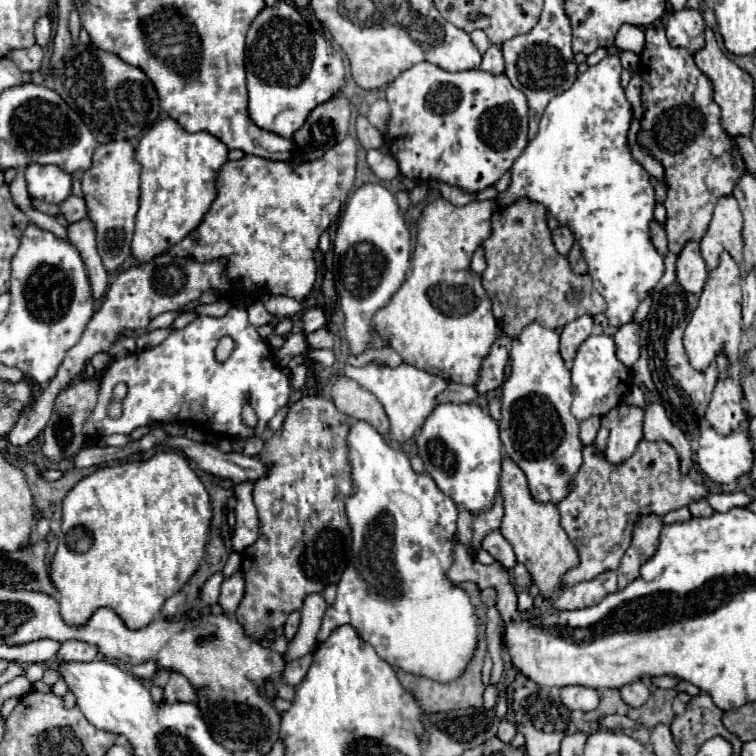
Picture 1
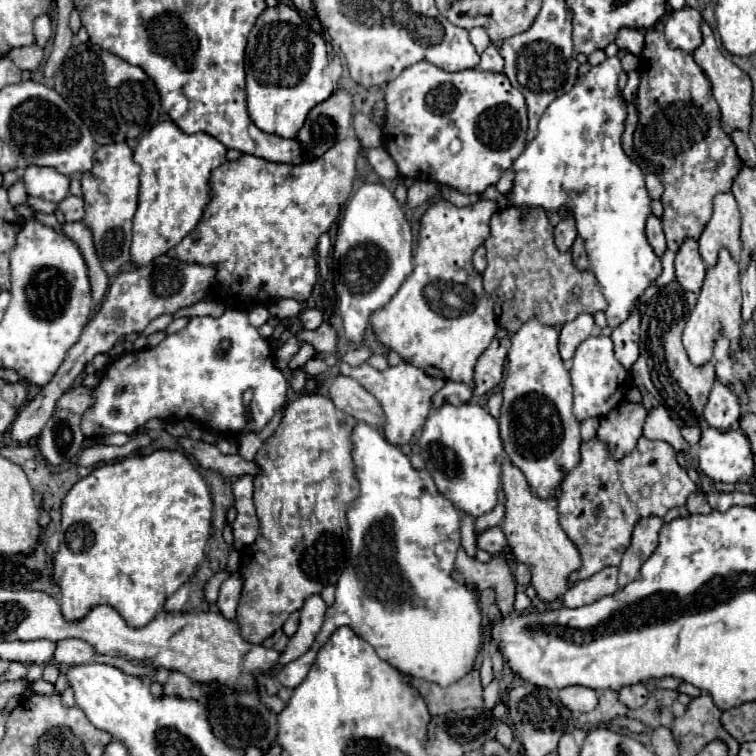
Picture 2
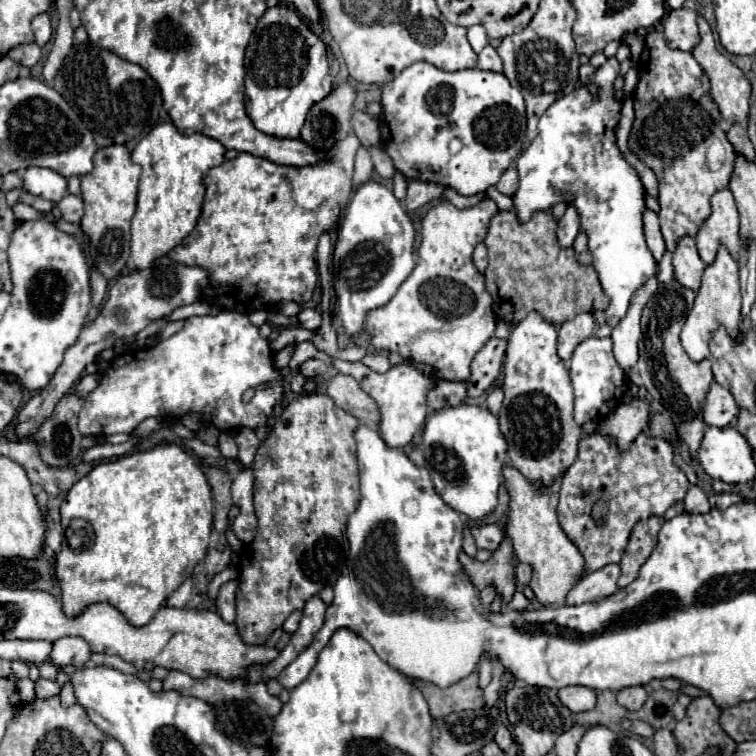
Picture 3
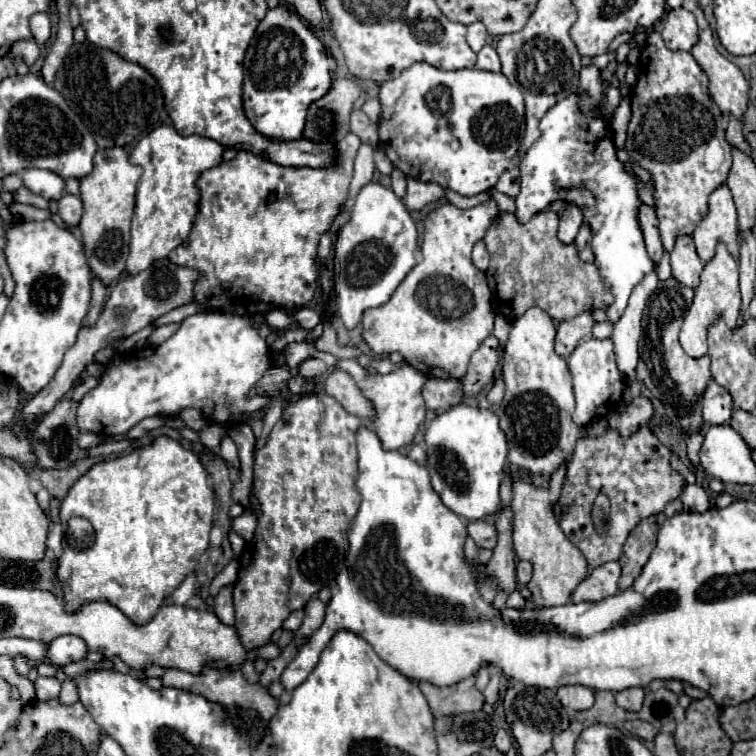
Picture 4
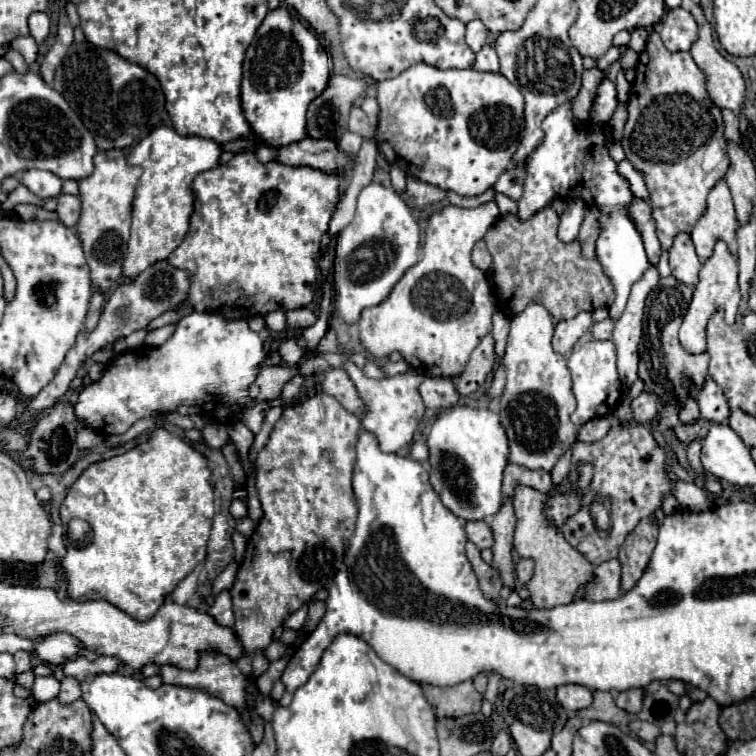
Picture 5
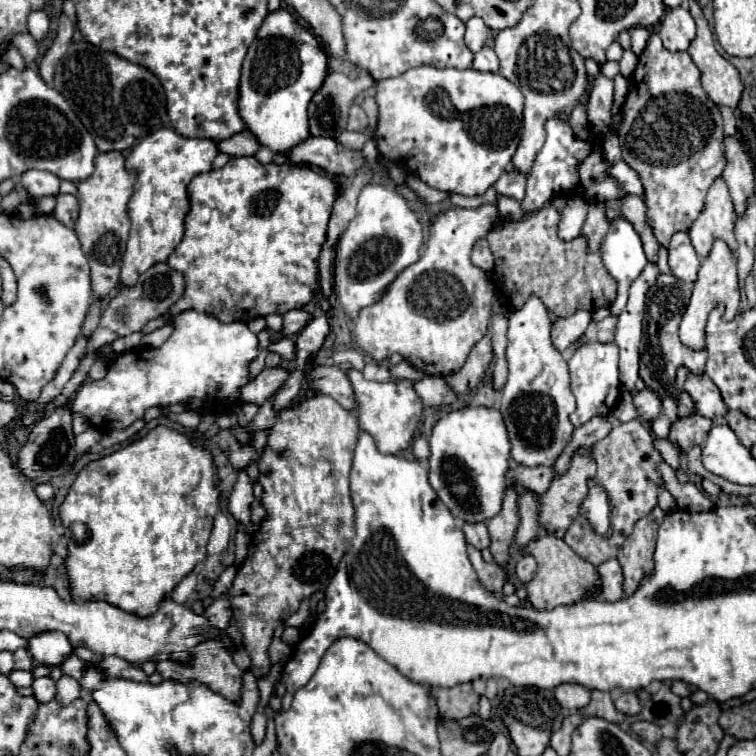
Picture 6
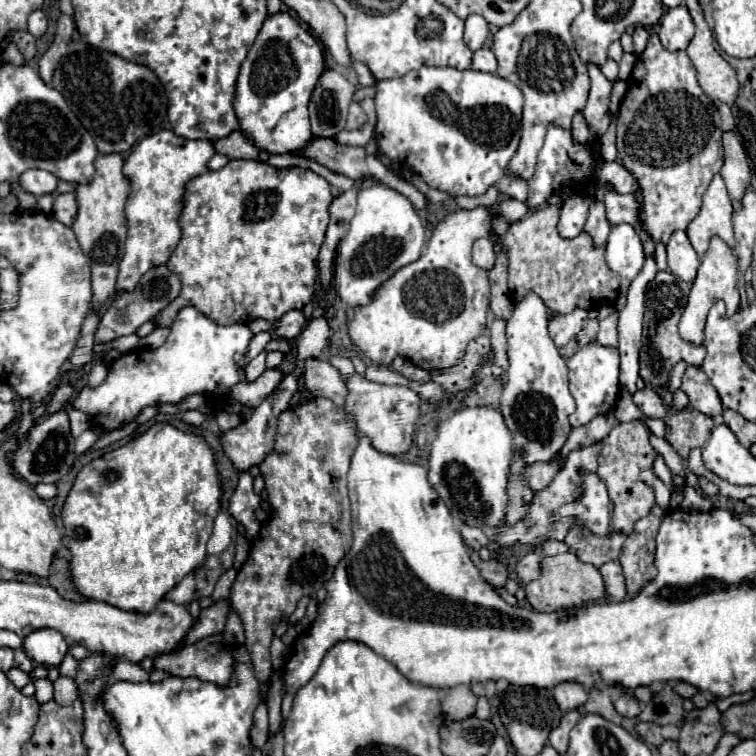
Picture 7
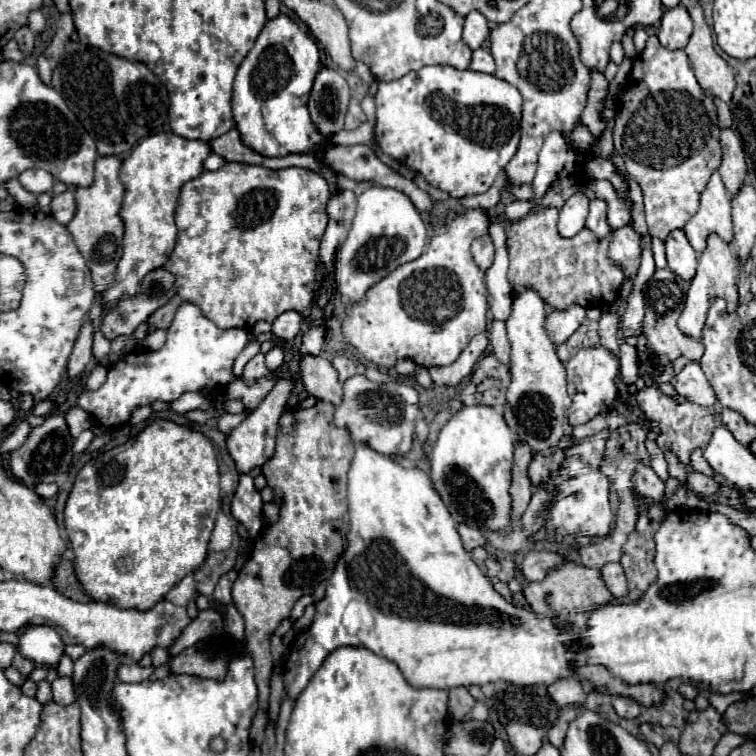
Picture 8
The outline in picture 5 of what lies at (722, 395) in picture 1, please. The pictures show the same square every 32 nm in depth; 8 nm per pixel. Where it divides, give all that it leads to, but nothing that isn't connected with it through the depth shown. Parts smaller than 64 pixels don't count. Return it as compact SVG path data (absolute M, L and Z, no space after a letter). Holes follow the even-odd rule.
M708 378L704 382L702 388L692 388L692 396L696 398L698 406L700 406L700 416L712 424L720 424L726 422L730 416L730 406L728 406L728 398L724 396L722 388Z

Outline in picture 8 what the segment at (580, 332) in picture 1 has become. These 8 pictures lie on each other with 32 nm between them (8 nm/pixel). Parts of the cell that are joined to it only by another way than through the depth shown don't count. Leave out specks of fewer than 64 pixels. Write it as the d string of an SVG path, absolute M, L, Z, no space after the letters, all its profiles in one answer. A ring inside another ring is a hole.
M574 304L570 310L562 312L562 310L554 310L552 314L548 314L546 318L546 332L550 336L550 340L560 346L564 344L574 332L576 328L586 320L586 310L580 308L578 304Z

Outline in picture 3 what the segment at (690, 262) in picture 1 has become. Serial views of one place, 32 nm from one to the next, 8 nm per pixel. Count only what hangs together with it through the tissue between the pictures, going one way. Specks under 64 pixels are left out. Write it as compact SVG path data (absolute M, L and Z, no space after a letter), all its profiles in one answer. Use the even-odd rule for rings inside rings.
M686 236L678 242L678 248L674 252L674 276L676 280L690 290L698 290L700 282L702 282L702 274L706 264L700 260L698 252L696 252L696 240Z

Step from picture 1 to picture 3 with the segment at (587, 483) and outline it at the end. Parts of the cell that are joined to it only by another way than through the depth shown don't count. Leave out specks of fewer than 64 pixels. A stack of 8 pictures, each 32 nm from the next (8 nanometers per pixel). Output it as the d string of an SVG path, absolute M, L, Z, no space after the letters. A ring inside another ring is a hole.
M598 432L580 440L578 458L562 478L562 490L560 490L560 502L558 502L558 520L560 520L560 526L566 532L566 536L576 544L576 548L584 556L584 574L592 574L592 572L604 568L606 564L618 564L622 554L624 554L624 548L628 544L630 532L640 518L664 516L664 512L670 506L684 500L684 496L692 484L688 482L686 474L674 464L672 458L674 458L674 448L666 440L648 438L644 432L640 432L636 442L626 452L618 452L616 442L612 442L608 436L600 436ZM600 498L606 500L608 510L606 510L606 516L600 522L596 522L592 518L592 506Z

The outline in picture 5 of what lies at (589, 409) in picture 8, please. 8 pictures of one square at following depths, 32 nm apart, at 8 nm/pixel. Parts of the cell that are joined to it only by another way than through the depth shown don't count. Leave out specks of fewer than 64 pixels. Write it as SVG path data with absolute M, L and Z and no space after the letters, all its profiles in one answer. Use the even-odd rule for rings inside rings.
M588 340L574 348L568 358L568 368L574 382L574 396L576 396L576 410L572 414L572 422L576 426L584 426L592 418L608 416L616 410L618 400L622 398L622 380L616 370L616 348L610 340Z

